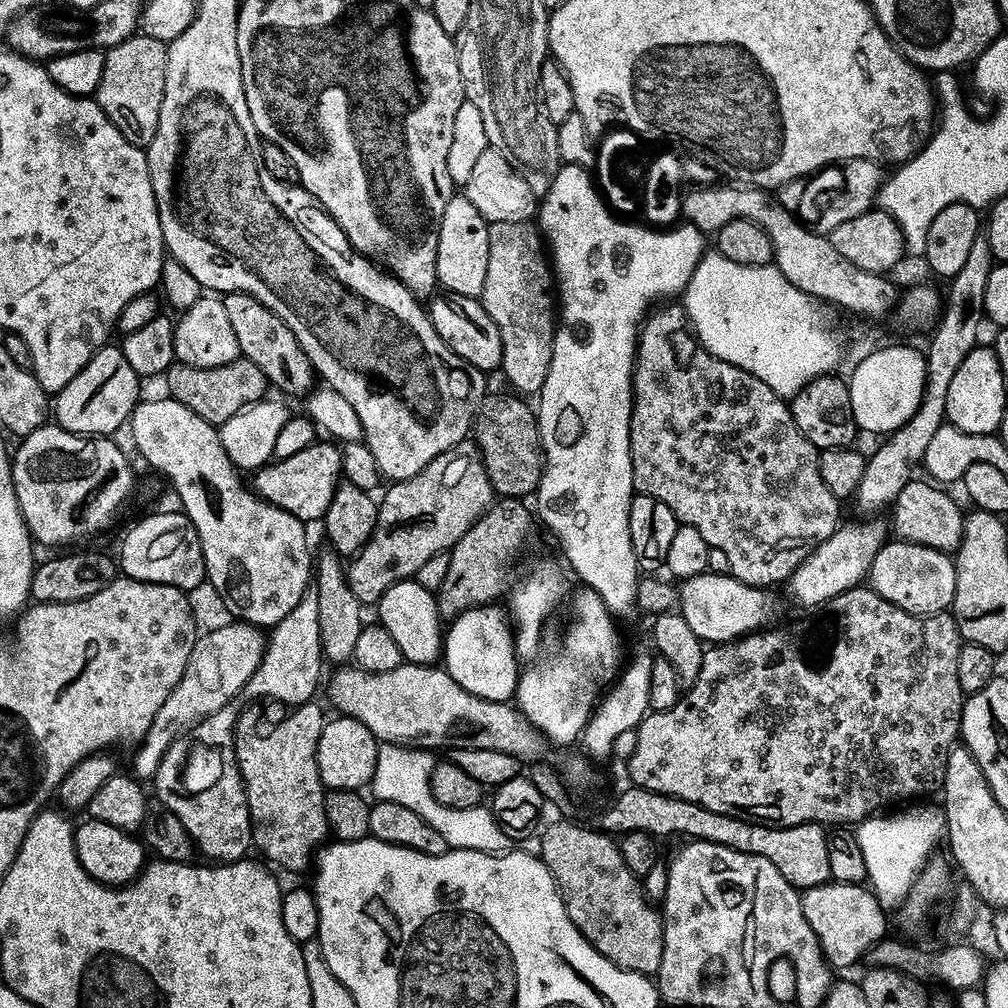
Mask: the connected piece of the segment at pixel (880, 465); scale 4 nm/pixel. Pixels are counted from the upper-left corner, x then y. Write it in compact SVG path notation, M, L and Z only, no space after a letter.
M981 230L981 232L978 234L978 238L974 238L974 243L972 243L971 249L966 258L966 262L962 266L962 270L958 270L958 274L954 274L952 277L950 277L949 284L952 285L950 285L948 288L948 296L946 292L946 299L943 301L942 311L938 317L938 323L935 325L935 328L937 327L936 333L933 334L932 341L929 342L928 348L926 347L926 355L924 358L924 361L926 362L926 382L924 383L924 393L922 394L922 402L918 406L918 410L914 410L914 414L912 415L912 417L910 417L910 419L906 421L903 426L897 430L897 432L891 433L891 435L889 435L887 439L885 439L888 441L886 441L885 444L882 445L881 448L873 454L873 456L869 455L867 457L864 466L864 473L862 474L862 482L858 486L858 490L856 491L854 497L854 503L856 503L862 511L864 511L861 513L879 513L876 511L882 509L884 506L886 508L892 501L895 501L896 495L898 495L898 493L900 493L900 491L902 490L902 486L906 486L909 480L913 479L915 472L912 471L914 471L915 468L918 468L918 465L921 463L921 461L923 461L924 455L926 454L926 446L930 446L930 441L933 440L934 434L938 434L938 430L940 429L940 427L943 426L944 423L946 423L946 393L948 393L950 390L950 382L954 379L954 374L958 371L958 366L962 366L962 362L966 358L966 354L970 354L970 350L974 350L976 347L978 347L979 340L976 339L978 339L980 336L980 320L983 321L985 319L984 299L986 298L986 282L990 282L990 274L992 273L993 267L994 261L992 258L992 251L990 250L990 242L988 241L988 233L987 231Z

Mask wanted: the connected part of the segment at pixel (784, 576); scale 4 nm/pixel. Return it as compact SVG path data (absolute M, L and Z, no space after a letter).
M676 306L676 308L664 308L661 312L653 311L647 317L646 323L643 325L642 331L638 336L638 347L636 349L636 366L632 374L632 421L630 422L630 454L632 455L632 486L639 495L653 496L662 502L666 502L666 506L670 506L670 510L674 510L677 520L686 526L694 526L694 530L698 530L698 534L702 534L702 538L706 538L709 548L717 548L722 550L722 554L726 554L726 562L728 563L728 572L735 576L736 579L743 582L743 584L750 584L753 588L764 588L768 584L776 584L787 581L788 577L798 567L801 562L808 557L814 549L822 542L826 542L826 538L830 538L836 533L836 529L842 523L840 517L840 508L842 508L841 501L837 500L836 495L830 490L830 486L826 486L826 482L822 480L822 470L820 469L820 452L809 442L802 434L802 430L798 430L798 426L792 417L791 407L786 403L785 397L780 396L774 390L770 390L770 386L766 386L766 382L762 382L758 378L754 378L754 374L750 374L746 370L742 370L738 366L734 366L725 360L719 360L717 356L711 356L708 351L704 349L704 345L696 339L695 335L686 327L686 313L683 307Z

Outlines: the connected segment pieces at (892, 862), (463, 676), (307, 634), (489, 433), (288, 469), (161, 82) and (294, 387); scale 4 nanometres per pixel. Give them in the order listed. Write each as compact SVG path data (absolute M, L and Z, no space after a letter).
M920 808L917 812L896 812L893 816L888 815L877 814L868 817L867 820L862 820L854 832L858 846L862 846L862 856L866 858L870 887L876 893L880 903L885 906L899 905L908 895L916 877L919 876L920 871L933 855L932 847L935 846L939 836L940 839L942 836L942 816L937 809L935 812L932 808Z
M496 606L467 608L451 621L442 640L442 664L464 690L487 701L511 701L516 694L520 662L509 617Z
M310 586L302 594L298 606L282 622L271 629L266 640L264 656L254 674L246 682L243 695L252 700L277 700L287 706L307 704L313 699L316 687L321 687L320 664L320 615L318 614L318 590Z
M511 395L505 400L484 400L481 404L479 401L478 411L474 416L474 443L480 447L480 455L484 457L493 493L500 498L528 498L535 493L544 473L544 449L540 447L540 427L533 405L528 405L524 401L527 399L519 395Z
M314 442L290 458L273 459L263 468L255 469L251 487L256 495L266 502L294 514L294 518L303 520L323 520L326 510L336 493L337 484L341 483L340 449L335 443L320 444Z
M133 34L120 45L104 52L102 82L94 93L96 104L114 122L118 134L134 146L147 149L158 130L162 98L166 90L168 44L141 34Z
M244 292L227 293L223 301L234 338L238 338L240 356L258 366L273 389L281 388L288 396L307 397L314 387L314 369L286 322Z

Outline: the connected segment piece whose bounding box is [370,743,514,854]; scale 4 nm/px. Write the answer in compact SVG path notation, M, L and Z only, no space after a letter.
M381 743L379 759L384 762L389 760L392 764L396 764L400 760L400 776L374 775L370 781L373 797L376 800L398 802L398 806L406 806L406 810L414 810L414 814L418 814L423 820L430 822L430 826L434 826L434 830L438 830L438 834L442 834L442 838L446 838L449 849L465 848L493 854L509 851L513 847L514 841L498 826L491 811L442 806L442 802L438 802L434 798L434 794L430 790L430 774L434 763L432 756L431 751L423 748Z

